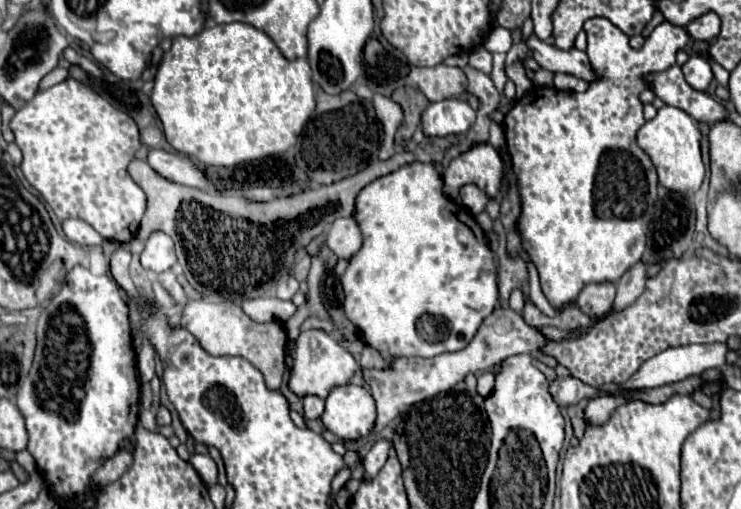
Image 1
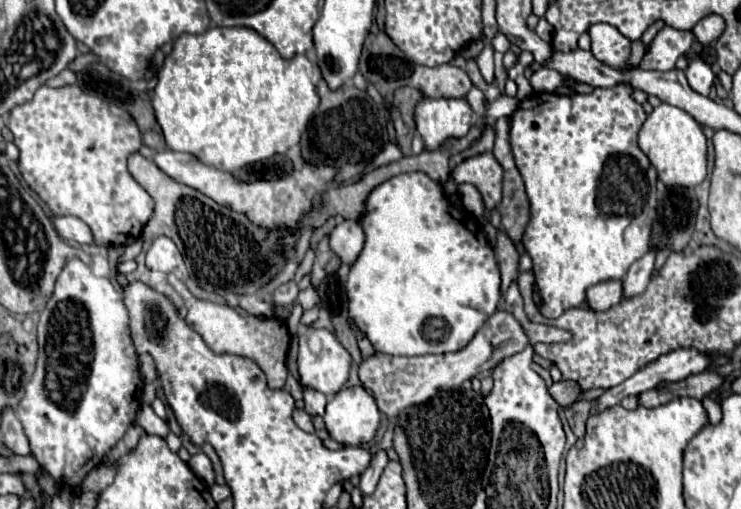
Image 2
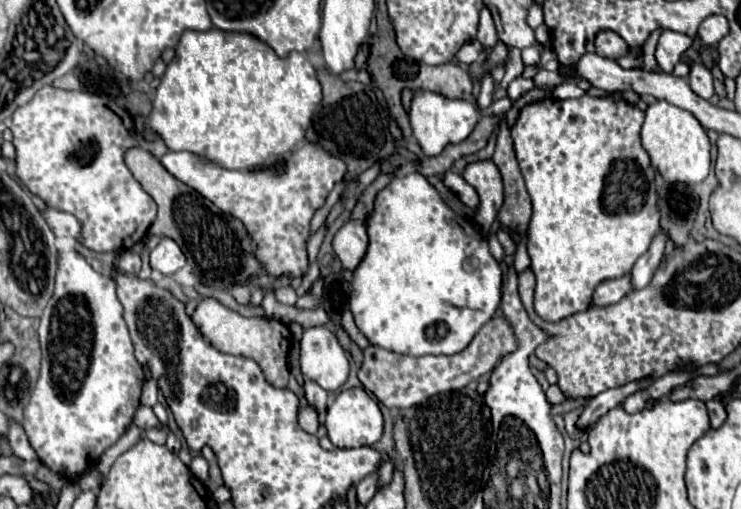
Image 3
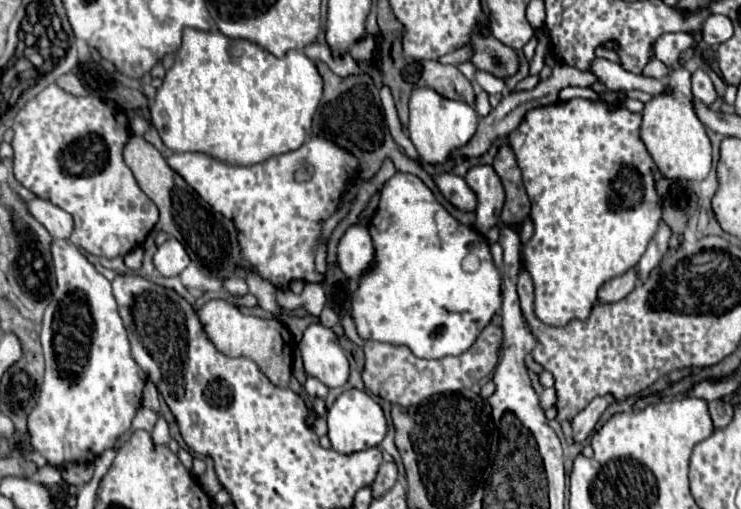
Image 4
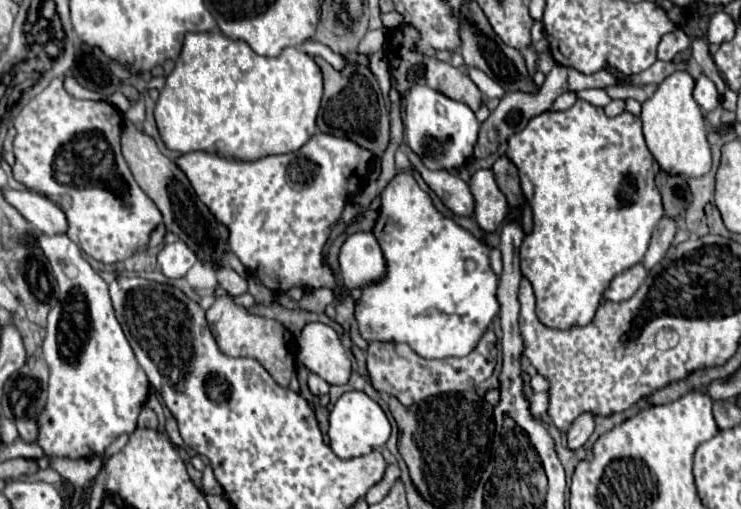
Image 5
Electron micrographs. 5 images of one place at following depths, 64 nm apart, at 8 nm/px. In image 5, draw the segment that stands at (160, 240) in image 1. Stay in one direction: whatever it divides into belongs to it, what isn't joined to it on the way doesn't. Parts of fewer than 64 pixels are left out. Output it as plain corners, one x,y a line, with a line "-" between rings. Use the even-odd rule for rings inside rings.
180,240
166,244
158,254
162,274
168,278
182,278
192,268
194,262
196,262
194,252
190,252
190,248
186,248
186,244
182,244

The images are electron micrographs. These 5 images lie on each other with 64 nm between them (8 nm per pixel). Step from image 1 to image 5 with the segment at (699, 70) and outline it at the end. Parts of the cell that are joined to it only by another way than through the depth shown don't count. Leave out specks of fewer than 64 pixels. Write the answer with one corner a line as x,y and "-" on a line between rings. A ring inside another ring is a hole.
700,74
700,78
696,80
694,100
702,106
704,112
710,112
710,110
714,110
720,104
720,94
716,92
714,82
710,78
706,78
704,74

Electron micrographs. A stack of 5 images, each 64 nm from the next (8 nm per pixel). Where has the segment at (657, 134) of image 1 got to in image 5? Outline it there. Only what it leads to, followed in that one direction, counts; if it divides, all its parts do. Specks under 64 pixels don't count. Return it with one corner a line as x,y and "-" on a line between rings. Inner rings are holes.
676,70
642,104
640,118
646,146
652,152
654,160
660,164
660,168
674,176
700,178
708,174
712,166
712,154
706,140
706,120
702,108
698,108
696,100
692,98
692,90
694,78
686,70

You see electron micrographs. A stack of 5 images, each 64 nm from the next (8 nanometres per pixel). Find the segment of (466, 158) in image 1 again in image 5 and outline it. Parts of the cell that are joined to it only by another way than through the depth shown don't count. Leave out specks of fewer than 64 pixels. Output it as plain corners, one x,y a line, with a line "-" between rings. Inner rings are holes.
476,170
470,178
470,190
476,200
474,218
484,232
494,232
502,226
508,214
508,204
496,184
492,170

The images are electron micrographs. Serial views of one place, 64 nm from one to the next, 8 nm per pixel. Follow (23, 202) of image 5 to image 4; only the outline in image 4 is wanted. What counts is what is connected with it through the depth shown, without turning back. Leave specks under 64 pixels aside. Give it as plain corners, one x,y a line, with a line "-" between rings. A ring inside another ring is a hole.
34,198
28,204
30,204
30,212
34,212
34,218
40,224
44,224
54,238
68,238
74,232
74,218
62,208
42,198

